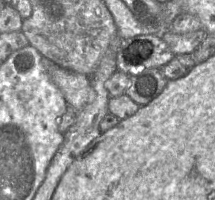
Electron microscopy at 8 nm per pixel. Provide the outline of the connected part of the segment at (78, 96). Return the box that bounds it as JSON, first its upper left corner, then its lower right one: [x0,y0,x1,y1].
[43,57,94,112]

